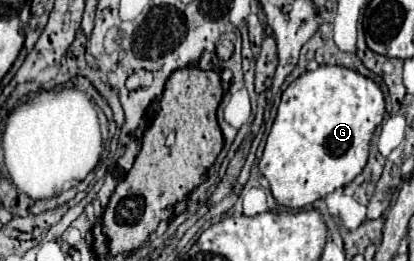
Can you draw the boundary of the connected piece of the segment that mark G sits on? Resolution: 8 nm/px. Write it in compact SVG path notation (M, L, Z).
M319 65L315 71L301 73L281 95L277 117L259 161L259 171L269 181L275 201L291 209L303 209L305 205L349 185L367 163L369 141L373 139L375 127L383 121L383 115L385 99L381 87L355 69L343 65Z

